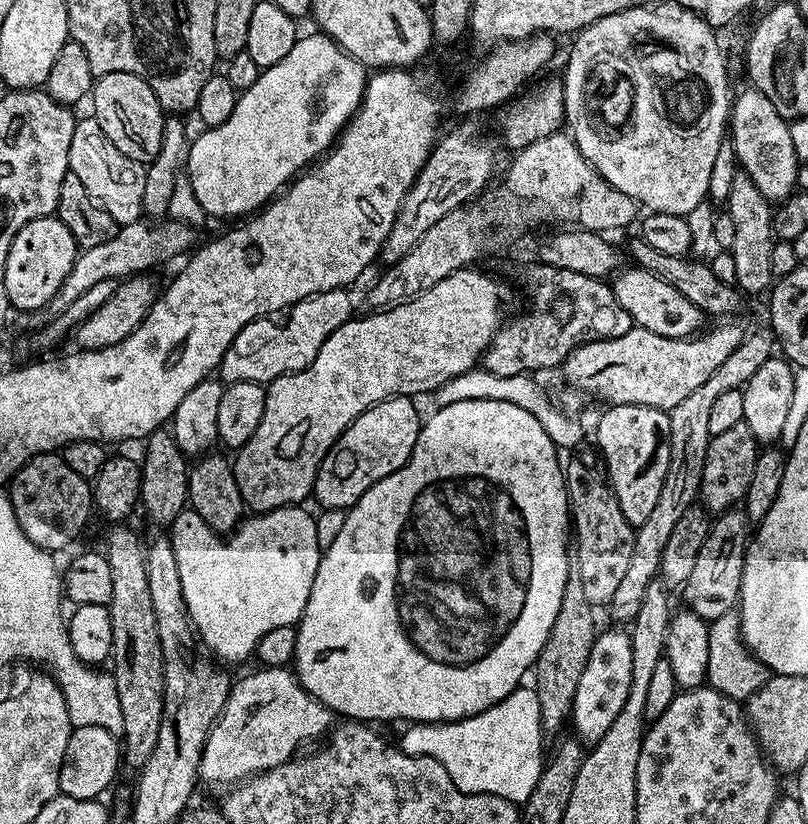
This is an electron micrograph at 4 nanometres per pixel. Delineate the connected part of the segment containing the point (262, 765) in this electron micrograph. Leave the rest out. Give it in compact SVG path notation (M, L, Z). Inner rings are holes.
M257 669L231 683L227 702L203 748L198 768L202 784L229 787L270 770L291 759L302 742L325 735L333 725L333 713L302 687L291 669Z

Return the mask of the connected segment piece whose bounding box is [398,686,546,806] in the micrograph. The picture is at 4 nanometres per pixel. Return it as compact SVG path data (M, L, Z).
M532 686L514 689L502 702L465 720L438 724L413 723L398 740L398 746L411 756L429 756L442 766L458 790L466 794L498 794L518 806L526 804L546 763L546 735L539 718L538 694Z

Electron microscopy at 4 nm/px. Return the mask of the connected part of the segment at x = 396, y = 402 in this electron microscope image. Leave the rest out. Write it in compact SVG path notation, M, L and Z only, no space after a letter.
M395 396L389 400L378 402L374 406L367 408L358 418L350 422L350 426L334 442L334 446L326 454L326 458L320 464L320 469L316 475L316 487L314 489L314 500L321 505L321 509L341 508L349 509L370 490L382 478L394 474L410 458L414 446L418 442L422 416L416 413L416 408L411 399L406 396Z

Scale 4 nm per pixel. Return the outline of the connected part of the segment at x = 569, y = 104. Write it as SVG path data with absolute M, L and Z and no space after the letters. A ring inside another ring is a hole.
M680 3L656 4L653 8L641 6L639 8L627 8L621 12L610 14L606 18L596 20L588 27L580 29L572 49L568 52L568 65L564 68L562 79L564 82L564 119L570 125L570 135L578 150L592 166L598 170L598 174L610 186L622 190L630 198L634 198L637 205L648 207L649 213L661 212L662 214L678 214L688 217L691 211L698 206L698 202L708 199L708 187L710 186L710 174L714 167L714 158L718 158L720 144L725 140L730 128L730 109L733 97L728 96L728 68L724 65L724 52L716 41L717 33L704 20L699 12L693 12L690 8L683 8ZM628 80L632 83L632 113L628 116L628 125L624 128L624 111L628 108Z

